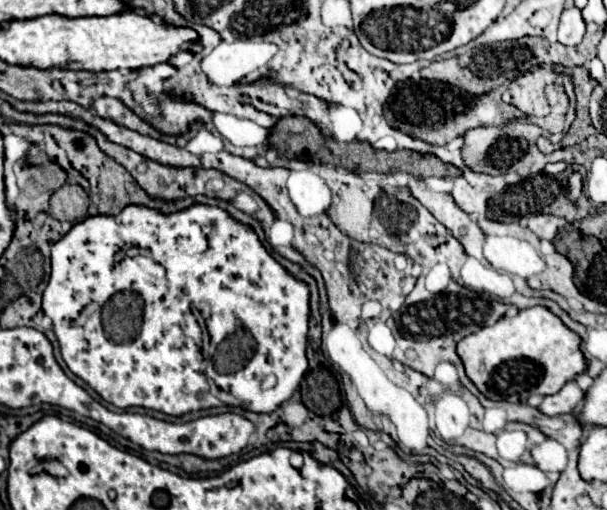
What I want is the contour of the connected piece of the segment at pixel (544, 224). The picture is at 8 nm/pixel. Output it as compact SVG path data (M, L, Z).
M533 213L525 217L525 225L541 239L555 239L559 227L561 227L561 217L555 215L545 215L545 213Z

